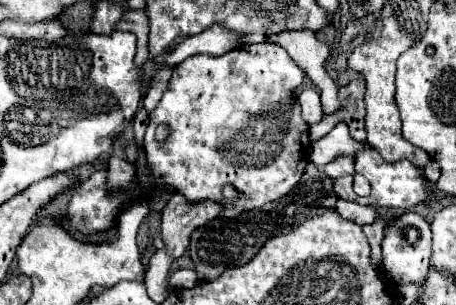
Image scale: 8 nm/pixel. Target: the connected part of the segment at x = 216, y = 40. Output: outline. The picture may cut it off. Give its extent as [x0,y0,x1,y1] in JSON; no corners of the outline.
[162,25,266,67]

